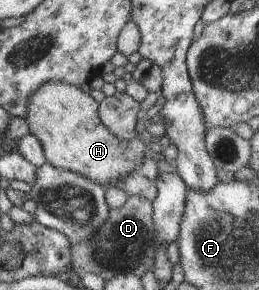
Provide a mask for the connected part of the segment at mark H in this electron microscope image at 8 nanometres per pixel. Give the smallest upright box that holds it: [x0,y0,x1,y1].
[25,81,147,187]

